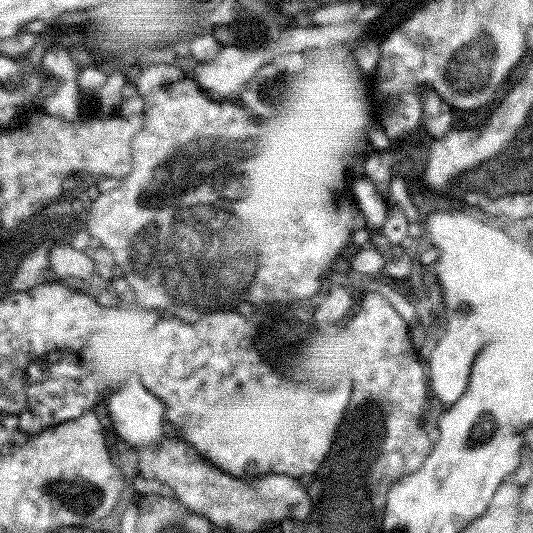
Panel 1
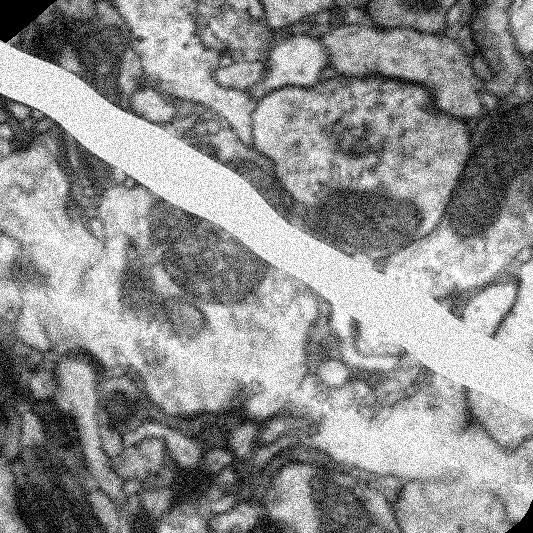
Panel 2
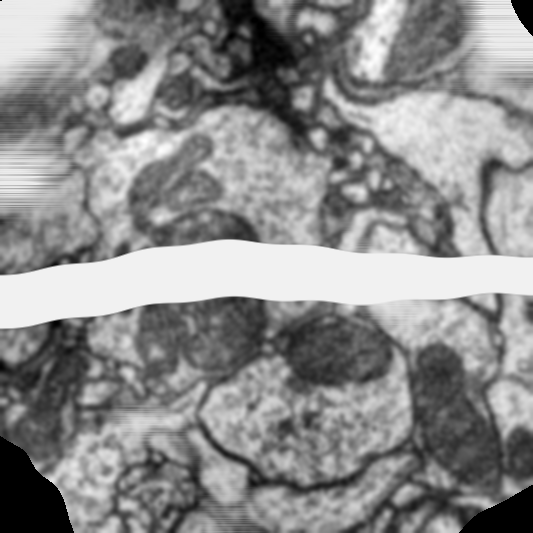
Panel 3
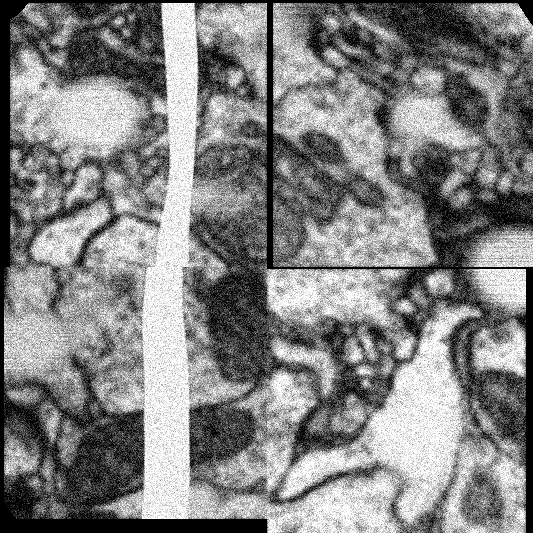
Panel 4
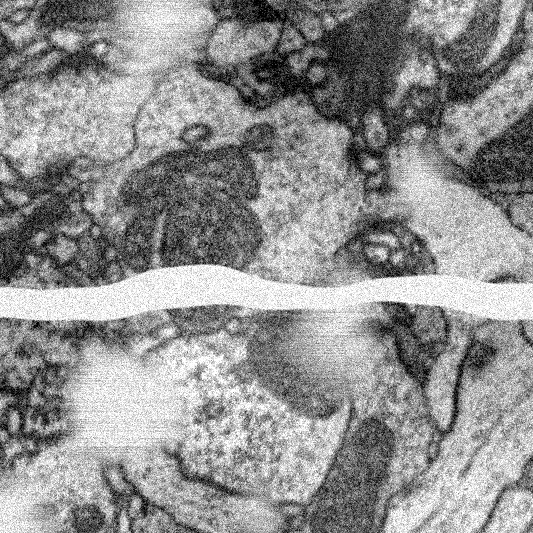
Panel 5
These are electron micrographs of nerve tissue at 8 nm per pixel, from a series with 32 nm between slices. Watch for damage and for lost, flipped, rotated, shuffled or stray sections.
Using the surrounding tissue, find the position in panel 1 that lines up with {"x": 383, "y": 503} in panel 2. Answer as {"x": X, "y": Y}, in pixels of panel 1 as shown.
{"x": 524, "y": 211}

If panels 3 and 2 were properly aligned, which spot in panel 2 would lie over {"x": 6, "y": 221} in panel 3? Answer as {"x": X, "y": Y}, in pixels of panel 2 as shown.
{"x": 10, "y": 238}

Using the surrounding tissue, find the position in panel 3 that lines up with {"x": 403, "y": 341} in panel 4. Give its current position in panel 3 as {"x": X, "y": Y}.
{"x": 353, "y": 143}

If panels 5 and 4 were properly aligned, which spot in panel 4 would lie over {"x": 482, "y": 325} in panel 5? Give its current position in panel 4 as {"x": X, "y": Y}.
{"x": 381, "y": 462}

